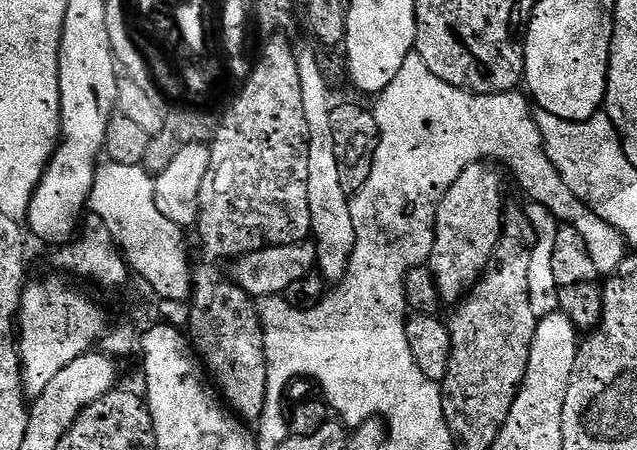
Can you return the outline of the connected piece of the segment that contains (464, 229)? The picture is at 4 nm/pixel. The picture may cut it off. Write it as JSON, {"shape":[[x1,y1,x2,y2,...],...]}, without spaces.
{"shape":[[489,162,472,164,455,178,451,190,443,194,437,207,435,242,427,266,433,272,442,301,453,306,468,296,481,273,489,265,491,254,501,237,503,203,501,176]]}

